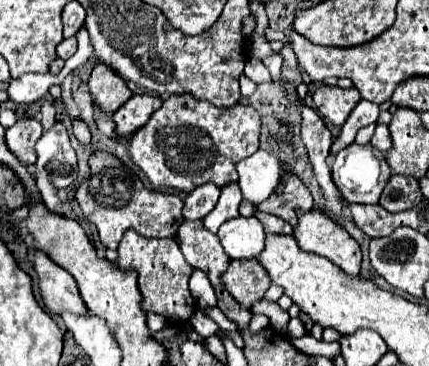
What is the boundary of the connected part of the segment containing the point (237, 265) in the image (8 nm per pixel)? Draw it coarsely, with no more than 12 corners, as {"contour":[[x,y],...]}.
{"contour":[[256,258],[230,260],[220,280],[244,308],[262,300],[270,276]]}

